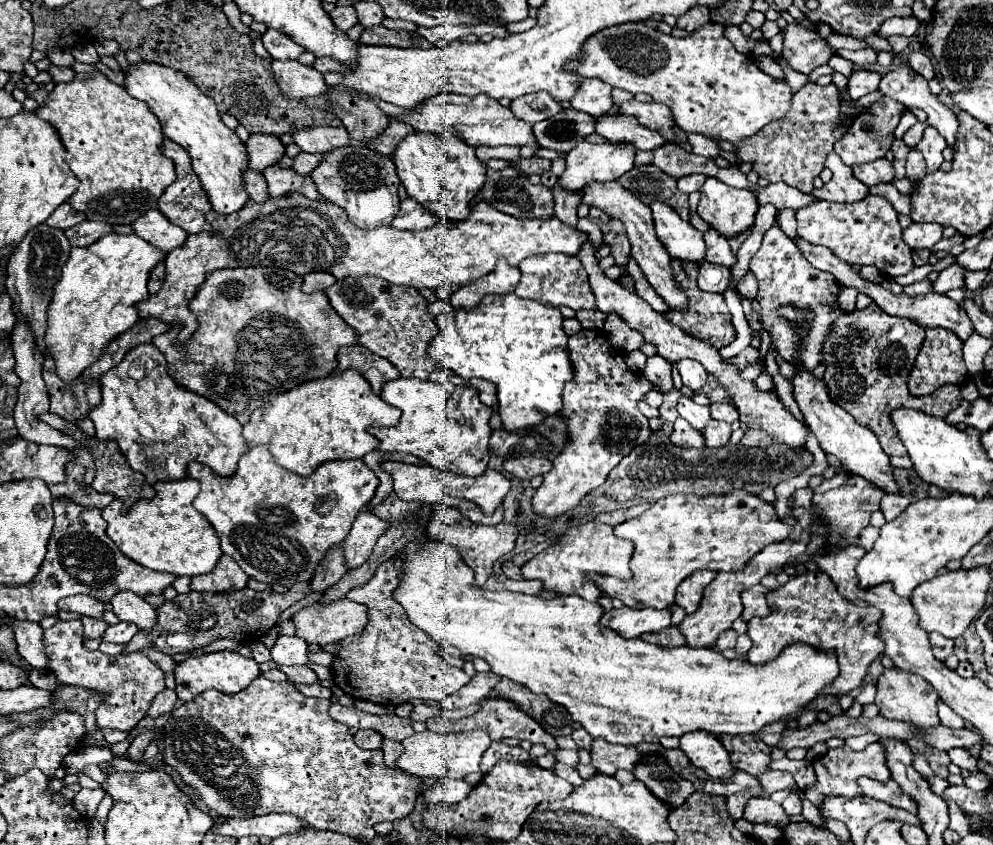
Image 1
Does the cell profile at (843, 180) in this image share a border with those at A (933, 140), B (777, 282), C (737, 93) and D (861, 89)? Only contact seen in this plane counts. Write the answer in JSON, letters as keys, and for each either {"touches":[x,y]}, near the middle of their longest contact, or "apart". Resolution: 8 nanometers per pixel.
{"A":"apart","B":"apart","C":"apart","D":"apart"}

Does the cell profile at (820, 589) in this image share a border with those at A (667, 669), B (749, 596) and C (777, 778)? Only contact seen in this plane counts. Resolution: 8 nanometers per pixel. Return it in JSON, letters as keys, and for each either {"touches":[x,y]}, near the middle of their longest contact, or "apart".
{"A":{"touches":[812,647]},"B":{"touches":[768,607]},"C":"apart"}

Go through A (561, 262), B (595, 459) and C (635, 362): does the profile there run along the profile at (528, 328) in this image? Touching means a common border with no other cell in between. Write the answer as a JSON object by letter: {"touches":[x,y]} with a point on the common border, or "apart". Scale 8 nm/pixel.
{"A":{"touches":[535,300]},"B":{"touches":[572,376]},"C":"apart"}

